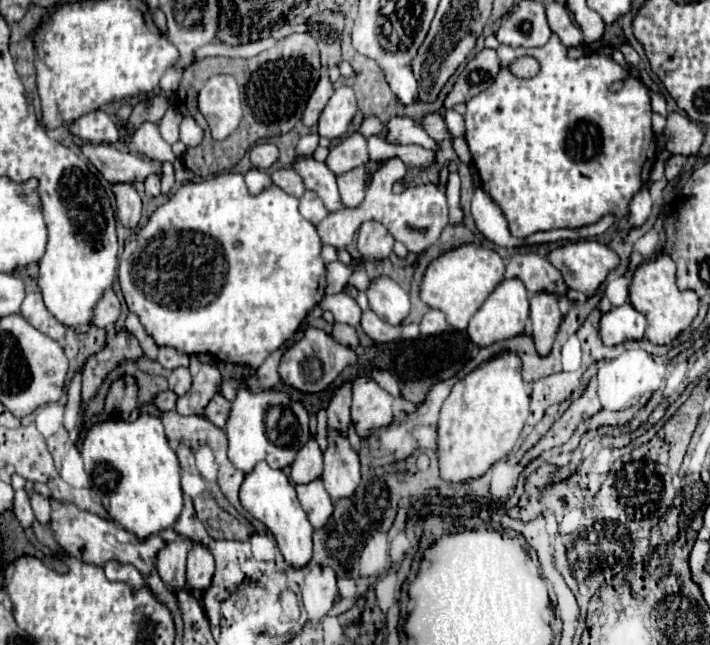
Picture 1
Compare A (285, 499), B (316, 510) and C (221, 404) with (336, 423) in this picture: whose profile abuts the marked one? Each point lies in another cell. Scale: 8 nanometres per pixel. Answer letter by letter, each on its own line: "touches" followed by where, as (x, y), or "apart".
A: apart
B: apart
C: apart

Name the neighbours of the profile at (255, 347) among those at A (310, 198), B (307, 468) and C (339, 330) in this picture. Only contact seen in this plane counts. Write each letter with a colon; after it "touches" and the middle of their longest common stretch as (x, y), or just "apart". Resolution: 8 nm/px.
A: touches (303, 215)
B: apart
C: apart

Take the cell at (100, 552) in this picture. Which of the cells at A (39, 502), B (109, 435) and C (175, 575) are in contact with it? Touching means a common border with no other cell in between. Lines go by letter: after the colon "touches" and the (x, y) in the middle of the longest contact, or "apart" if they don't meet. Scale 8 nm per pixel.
A: touches (51, 510)
B: touches (132, 533)
C: touches (160, 551)

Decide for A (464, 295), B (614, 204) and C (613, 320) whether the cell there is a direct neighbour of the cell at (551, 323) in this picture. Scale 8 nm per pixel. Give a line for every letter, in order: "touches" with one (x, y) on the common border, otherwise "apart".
A: apart
B: apart
C: apart

